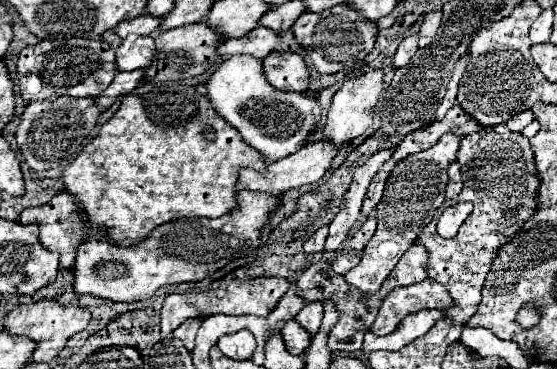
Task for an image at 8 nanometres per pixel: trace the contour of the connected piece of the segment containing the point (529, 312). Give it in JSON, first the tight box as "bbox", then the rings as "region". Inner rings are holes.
{"bbox":[518,305,540,327],"region":[[[532,305],[524,307],[524,311],[520,311],[520,315],[518,315],[518,323],[520,323],[522,327],[532,327],[532,325],[536,325],[538,321],[540,321],[540,311],[538,311],[536,307],[532,307]]]}

